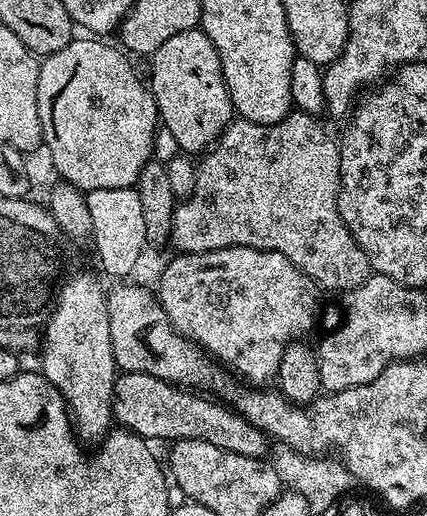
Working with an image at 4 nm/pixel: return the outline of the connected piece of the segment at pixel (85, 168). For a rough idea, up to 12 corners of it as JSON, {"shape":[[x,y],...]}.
{"shape":[[128,55],[39,64],[43,144],[82,192],[132,188],[157,104]]}

